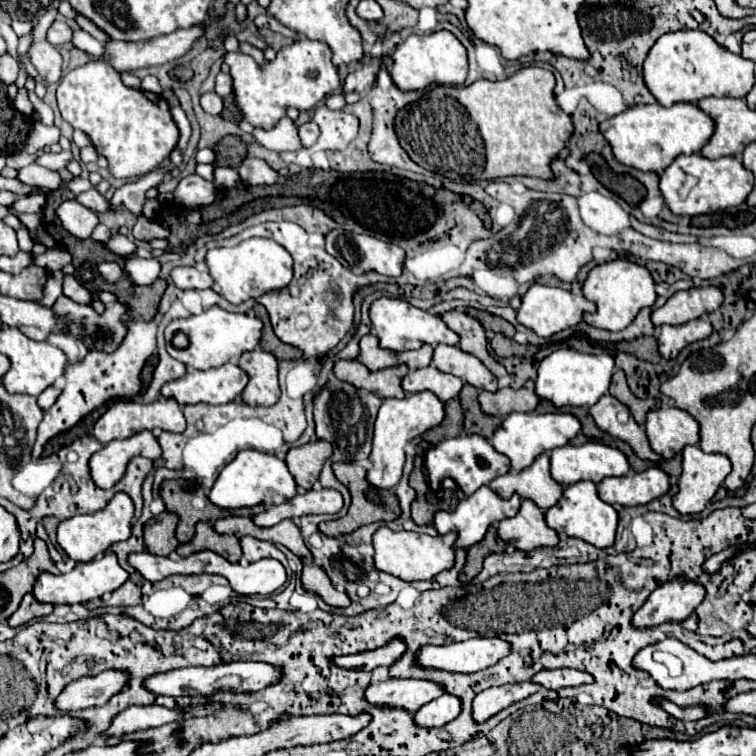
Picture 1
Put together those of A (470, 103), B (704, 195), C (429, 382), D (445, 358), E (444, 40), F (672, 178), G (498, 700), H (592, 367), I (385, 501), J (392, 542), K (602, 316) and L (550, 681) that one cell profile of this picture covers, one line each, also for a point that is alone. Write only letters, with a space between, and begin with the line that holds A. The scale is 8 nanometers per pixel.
A
B F
C
D
E
G
H
I
J
K
L

